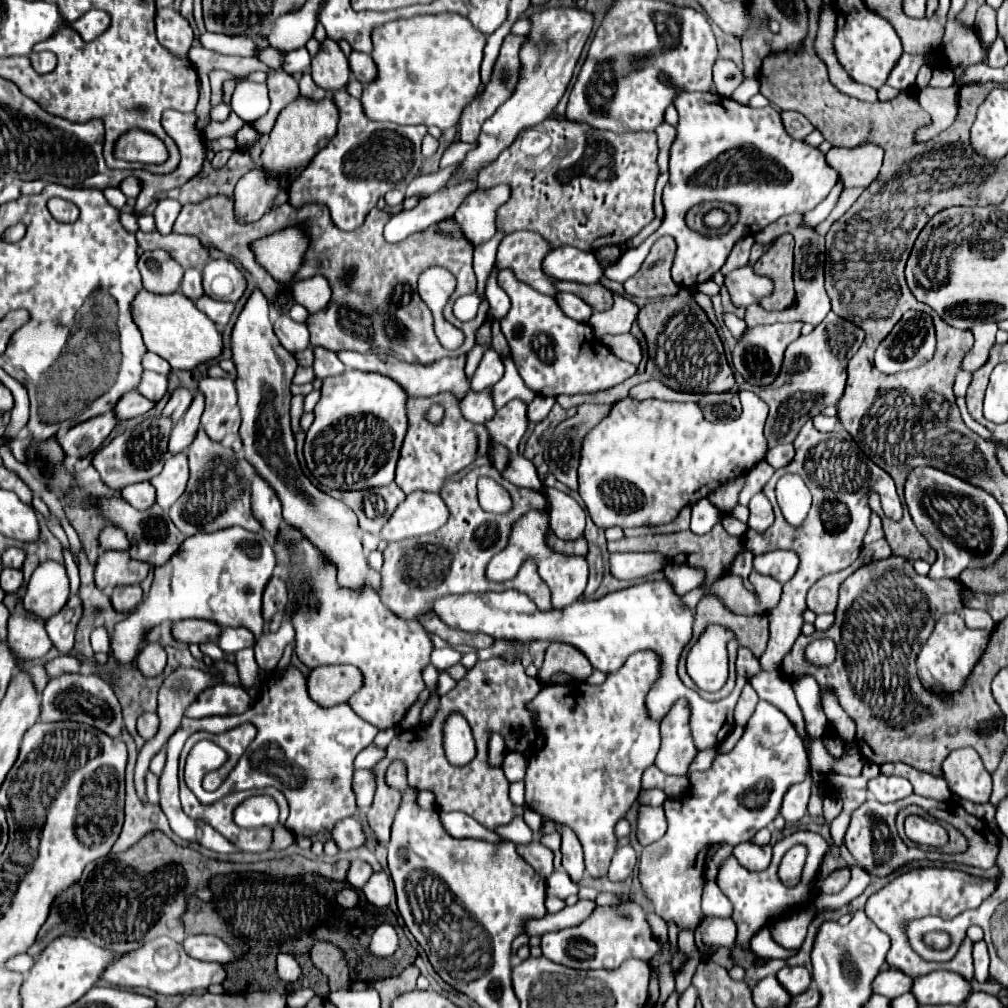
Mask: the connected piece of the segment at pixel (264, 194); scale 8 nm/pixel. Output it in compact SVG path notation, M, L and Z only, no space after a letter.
M263 166L249 170L235 186L235 216L239 222L255 222L259 220L269 204L279 194L279 182L271 182L267 174L263 174Z

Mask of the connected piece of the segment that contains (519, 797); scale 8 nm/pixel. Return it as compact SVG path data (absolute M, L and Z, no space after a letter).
M513 782L511 786L509 786L509 798L511 798L511 802L513 804L517 804L517 806L523 806L523 782Z

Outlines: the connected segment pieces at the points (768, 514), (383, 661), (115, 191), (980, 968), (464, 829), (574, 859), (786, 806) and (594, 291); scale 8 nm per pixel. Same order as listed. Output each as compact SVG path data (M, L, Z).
M763 492L755 494L749 502L749 528L757 530L757 532L765 532L771 524L773 524L773 508L771 502L767 500L767 496Z
M283 526L271 540L277 566L285 570L289 604L295 600L291 624L295 630L295 654L307 668L325 664L351 664L363 674L363 686L349 698L351 710L379 730L395 728L407 708L425 688L421 670L429 664L431 638L419 620L401 620L387 610L371 586L351 590L339 586L337 566L309 542L301 530Z
M107 188L107 190L103 190L103 194L105 194L105 198L109 200L109 204L111 206L115 206L117 210L121 210L123 206L125 206L125 194L119 190L119 188Z
M983 940L973 944L973 966L975 966L977 982L987 982L987 978L989 978L989 954L987 954L987 944Z
M451 812L451 814L441 814L441 824L445 828L447 834L451 834L453 838L481 838L481 840L489 840L489 842L497 842L493 838L497 838L493 832L489 832L485 826L481 826L479 822L475 822L471 816L463 814L463 812Z
M545 820L545 828L549 828L549 832L561 832L563 836L563 844L561 844L561 852L563 852L563 868L567 870L569 878L573 882L579 882L583 876L583 850L581 850L581 842L577 840L575 832L569 828L559 828L555 822Z
M809 773L803 782L797 782L787 790L781 804L781 816L785 818L785 822L797 822L799 818L805 816L807 800L811 796L811 786L813 786L813 778Z
M555 282L555 288L559 292L571 292L575 296L579 296L583 302L591 304L593 310L599 312L610 309L614 303L612 293L599 284L579 284L579 282Z

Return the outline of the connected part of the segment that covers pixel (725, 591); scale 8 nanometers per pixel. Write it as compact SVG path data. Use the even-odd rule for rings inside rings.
M753 570L747 578L725 574L715 582L713 592L721 596L725 606L735 614L769 614L779 604L781 584Z

